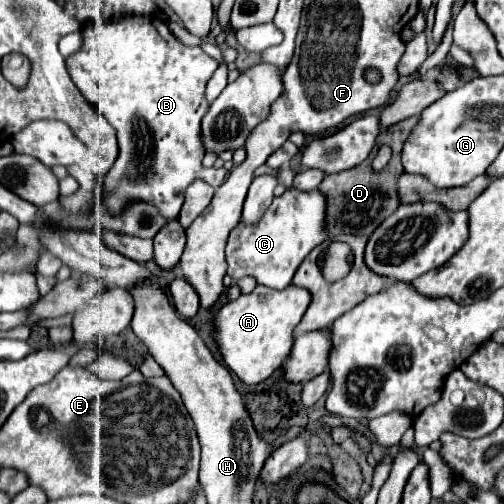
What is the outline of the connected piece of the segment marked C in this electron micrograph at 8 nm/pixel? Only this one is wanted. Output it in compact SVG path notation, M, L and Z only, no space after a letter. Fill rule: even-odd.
M289 188L281 196L273 198L273 204L267 208L257 224L237 224L233 228L225 248L229 264L227 274L235 282L241 276L255 276L259 284L281 290L291 284L299 264L325 238L325 196L321 196L321 192L317 190L301 192Z

